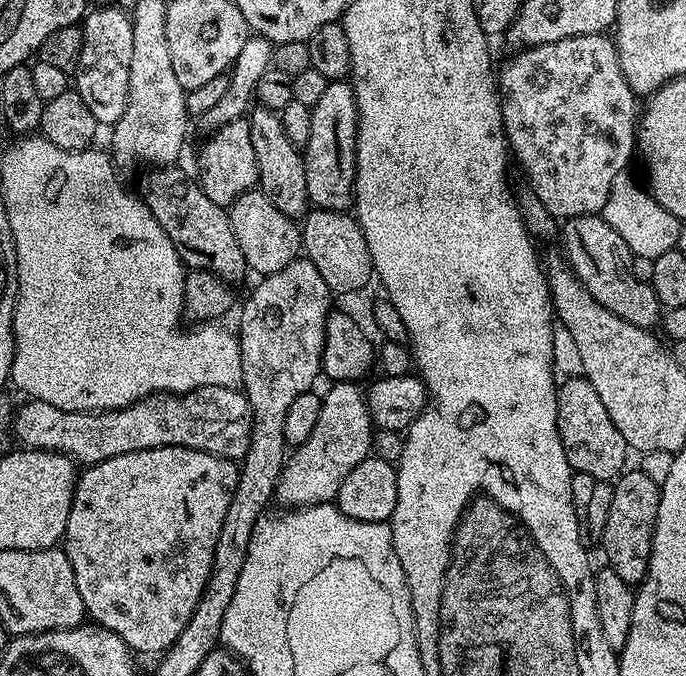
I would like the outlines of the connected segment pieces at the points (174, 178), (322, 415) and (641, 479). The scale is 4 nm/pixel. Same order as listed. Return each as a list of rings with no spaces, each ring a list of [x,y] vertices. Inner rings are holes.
[[[160,166],[149,172],[152,173],[144,184],[142,199],[150,214],[154,214],[158,226],[162,226],[174,242],[185,265],[192,270],[213,272],[229,282],[237,282],[249,275],[248,263],[242,258],[242,249],[238,246],[238,238],[234,238],[227,211],[210,202],[199,183],[193,177],[191,180],[180,166]]]
[[[336,382],[331,385],[332,389],[323,393],[320,401],[320,413],[318,414],[318,426],[314,426],[314,434],[306,438],[295,449],[296,452],[287,457],[284,469],[280,475],[280,481],[276,484],[275,503],[288,510],[309,508],[312,504],[330,504],[335,501],[342,482],[346,482],[346,474],[358,466],[372,451],[372,434],[374,425],[372,416],[368,412],[366,392],[356,382]]]
[[[628,470],[615,481],[612,490],[610,518],[606,518],[606,530],[602,537],[604,552],[608,555],[606,564],[607,567],[615,570],[618,578],[622,578],[622,582],[633,586],[643,584],[648,575],[648,563],[652,557],[652,543],[654,542],[654,530],[658,518],[658,506],[660,505],[660,489],[661,485],[656,484],[654,478],[650,478],[645,472]]]

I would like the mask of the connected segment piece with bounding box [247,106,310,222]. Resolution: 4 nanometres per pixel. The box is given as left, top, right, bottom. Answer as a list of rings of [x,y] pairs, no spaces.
[[[263,106],[253,107],[247,121],[250,126],[250,138],[254,141],[254,156],[258,158],[259,191],[264,192],[266,198],[270,198],[270,202],[274,202],[278,210],[282,210],[282,214],[286,214],[291,220],[303,221],[310,211],[310,201],[306,190],[306,166],[301,149],[297,148],[294,142],[290,142],[290,138],[286,138],[279,115],[270,109]]]

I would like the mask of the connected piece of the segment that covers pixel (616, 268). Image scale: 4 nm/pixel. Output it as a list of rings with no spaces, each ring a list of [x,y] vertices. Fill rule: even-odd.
[[[603,215],[570,216],[562,224],[562,240],[564,236],[563,255],[567,267],[575,272],[576,277],[590,290],[590,294],[606,310],[618,314],[626,322],[639,328],[655,329],[662,320],[662,305],[654,294],[651,283],[647,279],[640,280],[636,273],[637,257],[632,255],[630,246],[626,246],[626,238],[606,222]]]

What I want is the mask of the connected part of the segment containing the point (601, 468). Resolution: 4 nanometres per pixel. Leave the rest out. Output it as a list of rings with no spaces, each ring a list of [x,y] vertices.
[[[583,375],[572,376],[559,385],[556,393],[558,418],[556,429],[562,438],[562,446],[566,450],[566,458],[573,472],[585,472],[599,480],[615,481],[625,471],[624,463],[628,460],[630,449],[628,443],[618,434],[618,426],[606,414],[606,406],[602,406],[602,398],[598,398],[598,390]]]

